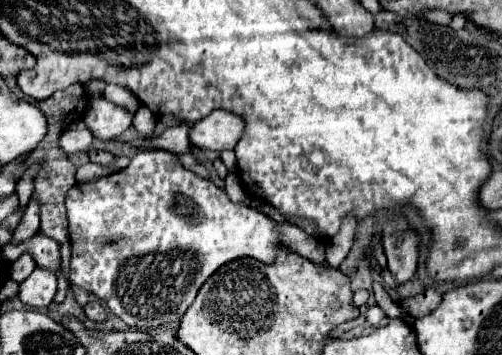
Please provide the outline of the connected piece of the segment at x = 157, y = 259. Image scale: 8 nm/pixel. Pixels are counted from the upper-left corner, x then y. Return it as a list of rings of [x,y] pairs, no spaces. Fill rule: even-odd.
[[[143,150],[131,158],[127,168],[95,182],[73,186],[67,194],[67,218],[73,284],[93,292],[115,316],[139,328],[157,328],[179,320],[205,278],[225,262],[243,256],[273,262],[277,246],[283,246],[269,216],[251,206],[229,202],[221,188],[185,170],[165,150]]]

